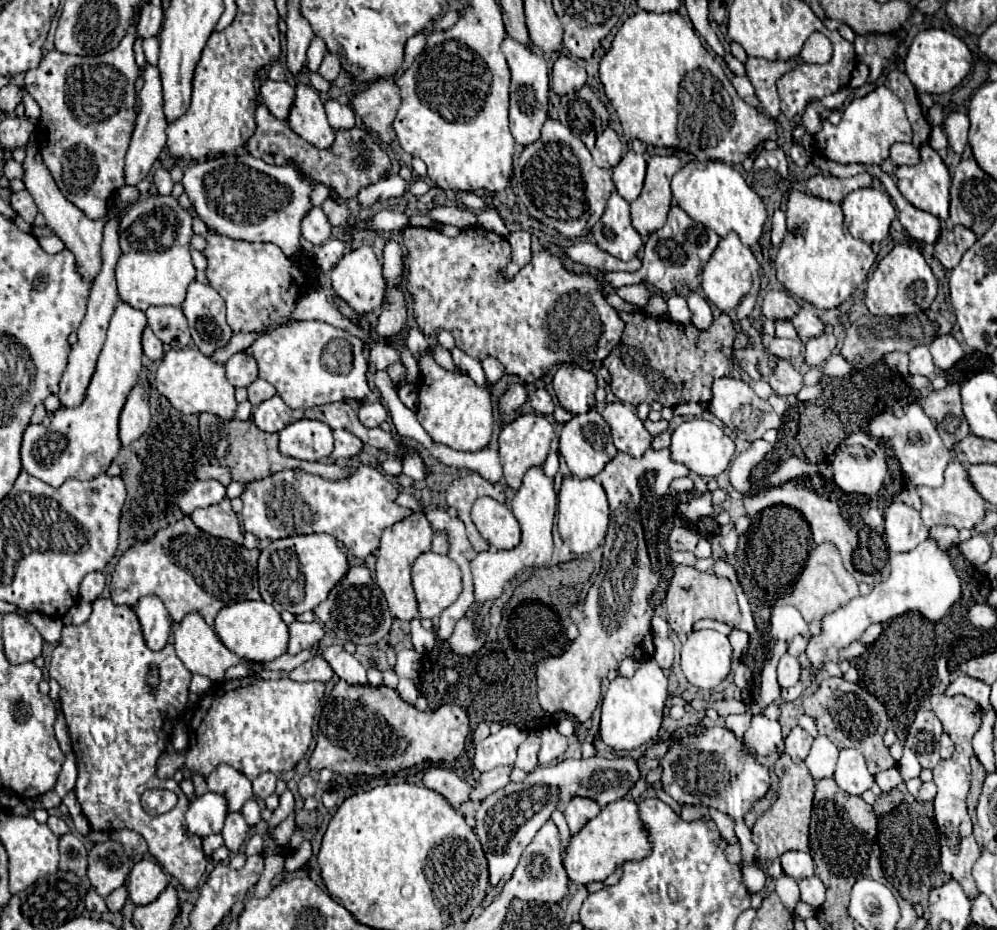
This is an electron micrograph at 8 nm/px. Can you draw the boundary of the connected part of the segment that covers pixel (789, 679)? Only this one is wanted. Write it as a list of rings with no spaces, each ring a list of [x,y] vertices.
[[[786,653],[778,663],[778,683],[780,683],[780,687],[794,685],[798,681],[798,677],[800,677],[800,663],[798,663],[796,657]]]

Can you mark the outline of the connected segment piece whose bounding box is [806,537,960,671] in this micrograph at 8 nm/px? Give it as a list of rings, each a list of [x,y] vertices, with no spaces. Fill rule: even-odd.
[[[928,537],[924,543],[920,543],[916,549],[908,553],[894,553],[890,557],[892,573],[886,581],[878,583],[870,595],[860,595],[852,599],[848,605],[840,607],[838,611],[826,615],[822,619],[822,635],[810,637],[810,645],[806,649],[808,659],[812,661],[812,667],[816,671],[822,669],[822,661],[830,659],[836,663],[836,655],[842,647],[854,643],[860,639],[860,635],[868,629],[872,623],[888,623],[894,617],[900,617],[908,611],[916,611],[928,621],[936,623],[944,615],[948,615],[950,607],[960,599],[960,579],[952,567],[952,559],[946,549],[938,545],[936,539]]]

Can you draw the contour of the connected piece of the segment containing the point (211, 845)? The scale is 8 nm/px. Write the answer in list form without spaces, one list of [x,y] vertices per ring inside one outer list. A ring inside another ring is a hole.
[[[214,833],[214,835],[208,835],[208,837],[204,837],[204,841],[202,841],[202,847],[204,847],[206,855],[212,855],[212,851],[214,851],[214,849],[218,849],[222,843],[224,843],[222,835],[220,835],[220,833]]]

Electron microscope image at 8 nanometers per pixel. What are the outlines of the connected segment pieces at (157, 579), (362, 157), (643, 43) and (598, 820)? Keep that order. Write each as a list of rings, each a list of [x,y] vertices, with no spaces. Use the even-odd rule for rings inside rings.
[[[190,517],[160,529],[154,537],[132,545],[114,569],[114,583],[110,581],[110,599],[116,605],[134,607],[142,597],[156,595],[168,609],[172,621],[180,623],[186,613],[200,613],[212,627],[214,617],[222,607],[246,599],[260,599],[256,561],[260,549],[244,549],[228,539],[210,535],[210,545],[204,533],[192,523]]]
[[[258,105],[256,109],[256,125],[258,125],[256,133],[246,143],[246,149],[256,159],[262,159],[272,165],[282,165],[286,159],[292,159],[304,171],[306,177],[330,187],[332,197],[336,193],[340,199],[346,201],[356,199],[362,187],[368,187],[384,179],[386,173],[390,171],[388,155],[382,151],[380,143],[366,129],[354,127],[350,131],[338,131],[336,141],[330,149],[316,149],[314,145],[306,143],[300,135],[294,135],[294,131],[288,127],[286,121],[274,119],[274,115],[270,115],[270,111],[264,105]]]
[[[640,9],[622,23],[610,51],[602,57],[600,81],[620,117],[624,135],[652,147],[692,153],[698,161],[718,159],[740,165],[762,141],[778,139],[776,117],[780,113],[780,99],[776,79],[792,63],[748,57],[744,65],[756,89],[758,107],[738,97],[722,65],[702,47],[690,20],[677,11],[650,13]]]
[[[618,799],[608,803],[598,817],[590,819],[576,835],[572,835],[570,845],[562,853],[564,869],[568,879],[576,885],[588,885],[594,881],[604,881],[614,869],[626,861],[638,861],[650,853],[650,841],[646,839],[646,831],[642,831],[642,823],[638,819],[638,805],[628,799]]]

